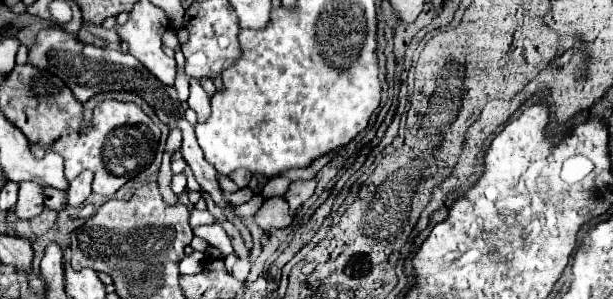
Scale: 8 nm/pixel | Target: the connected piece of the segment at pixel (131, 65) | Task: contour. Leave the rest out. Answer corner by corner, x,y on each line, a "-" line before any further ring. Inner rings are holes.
47,29
47,31
41,31
37,35
37,41
35,45
29,49
29,59
27,63
31,65
37,65
37,67
45,67
49,69
51,73
55,73
57,77
61,77
65,83
69,83
73,95
85,103
87,99
91,99
93,95
97,93
111,93
111,91
129,91
129,93
135,93
139,97
143,97
151,109
157,113
157,117
161,119
161,123
169,125
169,129
179,129
183,133
183,145
181,145
181,153
183,153
183,159
187,161
187,165
193,169
193,175
197,179
197,183
211,195
211,199
227,209
227,219
235,223
235,227
241,231
247,247
251,249
251,235
247,231
247,227
237,219
233,217
233,213
229,211
229,203
225,201
225,195
221,193
219,189
219,183
217,183
217,171
215,167
205,159
199,143
197,143
197,137
195,137
195,131
193,131
193,125
187,123
185,119
185,109
181,107
181,101
177,97
177,89
171,87
171,85
163,85
157,77
153,77
153,73
141,63
137,61
131,53
123,53
123,51
115,51
115,49
103,49
103,47
95,47
95,45
89,45
89,43
83,43
79,41
77,37
65,33
63,29

